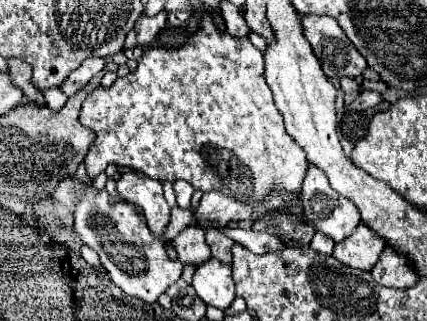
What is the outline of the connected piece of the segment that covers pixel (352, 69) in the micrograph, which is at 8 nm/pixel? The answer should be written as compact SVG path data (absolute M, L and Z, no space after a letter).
M303 16L303 34L311 42L313 54L321 62L327 78L355 78L365 68L365 58L357 52L337 20L331 16Z

